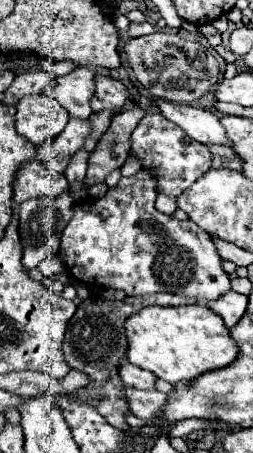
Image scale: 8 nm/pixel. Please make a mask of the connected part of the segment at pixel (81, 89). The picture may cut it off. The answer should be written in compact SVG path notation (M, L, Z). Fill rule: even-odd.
M76 67L68 75L54 77L54 85L46 87L46 93L56 99L70 117L88 119L92 113L90 97L94 95L94 75L88 67Z

